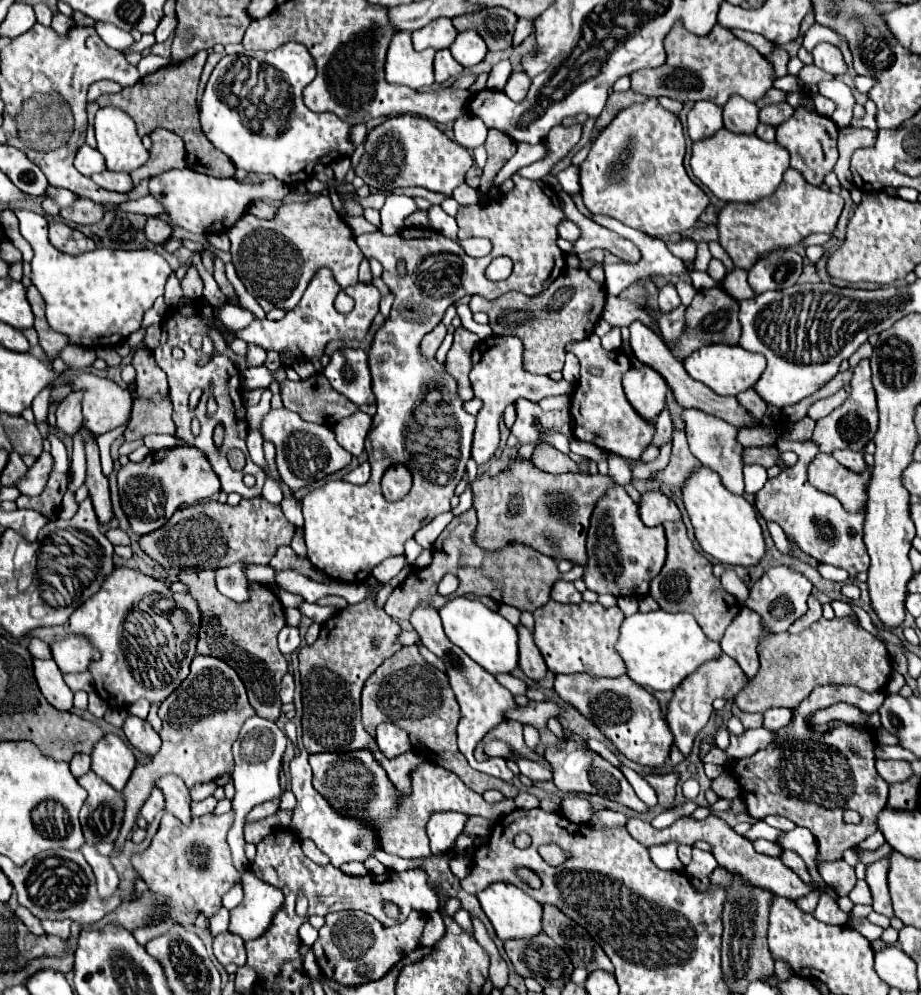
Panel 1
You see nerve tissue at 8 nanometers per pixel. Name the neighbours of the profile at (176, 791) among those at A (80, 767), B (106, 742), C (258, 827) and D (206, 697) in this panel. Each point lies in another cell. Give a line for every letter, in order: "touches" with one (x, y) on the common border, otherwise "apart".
A: apart
B: apart
C: apart
D: touches (173, 774)

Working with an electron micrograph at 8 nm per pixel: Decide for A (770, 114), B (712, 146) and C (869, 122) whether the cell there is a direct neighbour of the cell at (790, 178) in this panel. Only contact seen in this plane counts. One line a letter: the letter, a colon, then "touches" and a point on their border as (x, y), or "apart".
A: apart
B: touches (763, 197)
C: apart

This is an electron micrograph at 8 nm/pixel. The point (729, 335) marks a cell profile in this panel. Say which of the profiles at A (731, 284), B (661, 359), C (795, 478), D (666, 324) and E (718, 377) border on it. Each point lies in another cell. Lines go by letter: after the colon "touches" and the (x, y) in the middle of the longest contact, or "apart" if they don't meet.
A: touches (730, 294)
B: touches (673, 355)
C: apart
D: touches (684, 326)
E: touches (707, 345)

